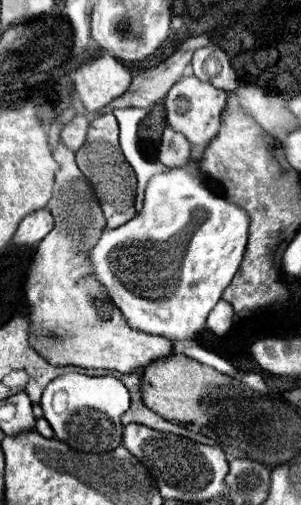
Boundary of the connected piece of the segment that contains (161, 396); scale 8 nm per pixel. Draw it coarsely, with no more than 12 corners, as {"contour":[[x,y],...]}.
{"contour":[[186,355],[144,369],[142,399],[200,431],[208,391],[232,377]]}

